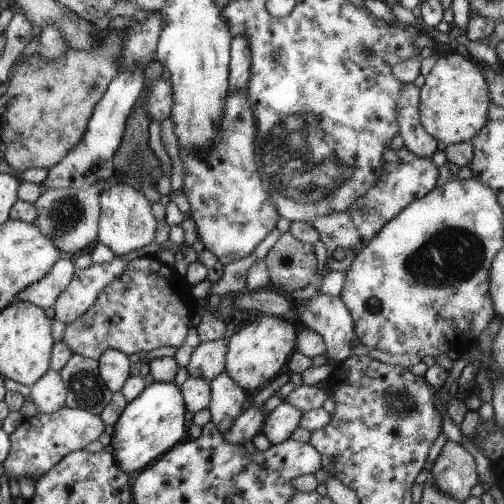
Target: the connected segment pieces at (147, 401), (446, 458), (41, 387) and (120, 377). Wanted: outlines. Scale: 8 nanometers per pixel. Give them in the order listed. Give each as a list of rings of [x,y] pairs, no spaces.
[[[155,381],[134,398],[114,426],[112,434],[113,456],[117,466],[126,473],[138,474],[147,465],[182,440],[188,424],[186,423],[186,404],[176,382]]]
[[[452,441],[444,444],[442,452],[431,470],[431,476],[434,478],[438,488],[462,503],[470,497],[470,491],[479,482],[476,471],[476,460],[461,444]]]
[[[48,370],[48,373],[31,387],[28,400],[34,403],[40,413],[53,414],[65,406],[67,391],[57,371]]]
[[[115,349],[106,350],[99,359],[99,376],[113,394],[122,391],[129,378],[129,356]]]

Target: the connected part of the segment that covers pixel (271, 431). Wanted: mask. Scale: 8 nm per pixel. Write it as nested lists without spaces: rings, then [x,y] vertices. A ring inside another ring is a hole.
[[[287,401],[281,404],[264,420],[263,434],[272,445],[281,444],[292,437],[299,428],[300,420],[305,413]]]

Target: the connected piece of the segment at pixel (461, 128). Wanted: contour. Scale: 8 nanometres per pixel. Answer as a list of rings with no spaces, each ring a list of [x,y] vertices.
[[[445,52],[438,58],[426,83],[420,88],[420,115],[424,129],[430,136],[446,145],[470,141],[489,121],[491,99],[480,64],[456,52]]]

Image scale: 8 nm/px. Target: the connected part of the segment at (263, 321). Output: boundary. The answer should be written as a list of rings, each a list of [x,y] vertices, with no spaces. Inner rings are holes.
[[[261,314],[258,320],[230,338],[225,365],[227,374],[244,390],[263,388],[285,371],[290,356],[295,352],[296,334],[294,324],[285,317]]]

